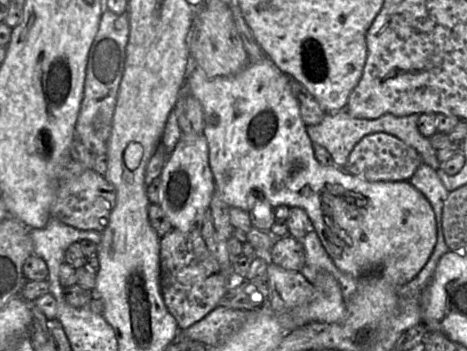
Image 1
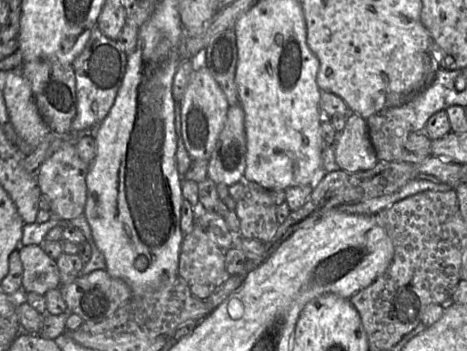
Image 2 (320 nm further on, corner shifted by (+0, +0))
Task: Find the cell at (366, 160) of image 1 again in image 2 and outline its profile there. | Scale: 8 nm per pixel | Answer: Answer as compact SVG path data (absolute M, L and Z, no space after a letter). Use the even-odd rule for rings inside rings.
M195 222L192 231L182 240L178 276L188 285L203 284L214 289L224 283L230 275L225 268L225 251L220 249L207 235L207 233Z

